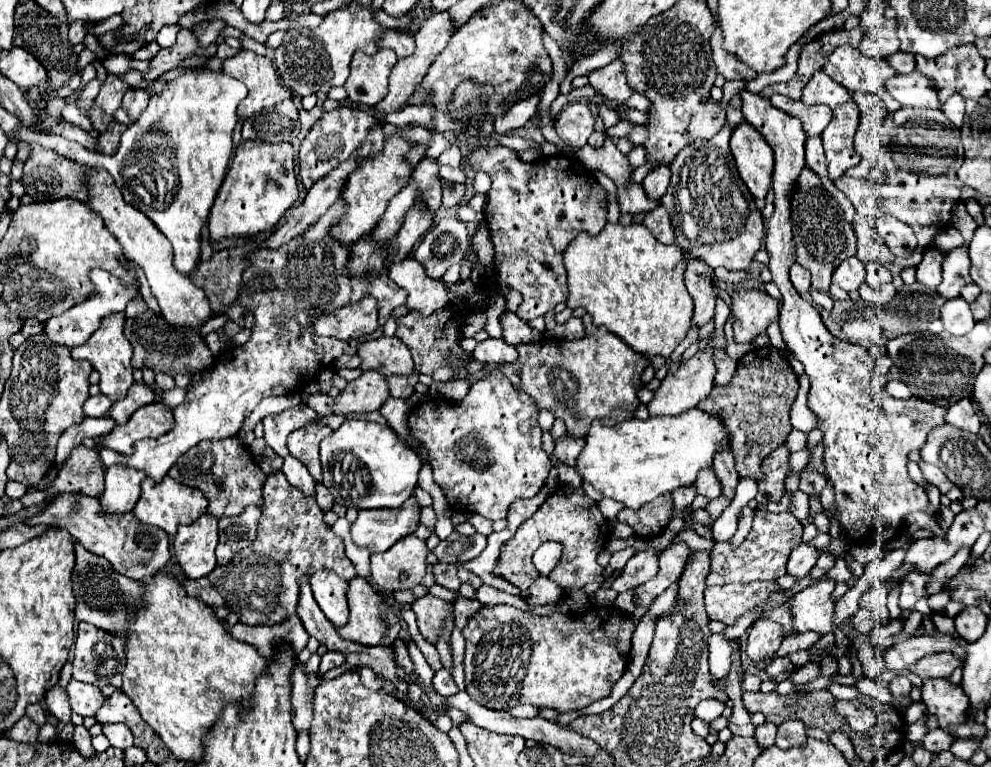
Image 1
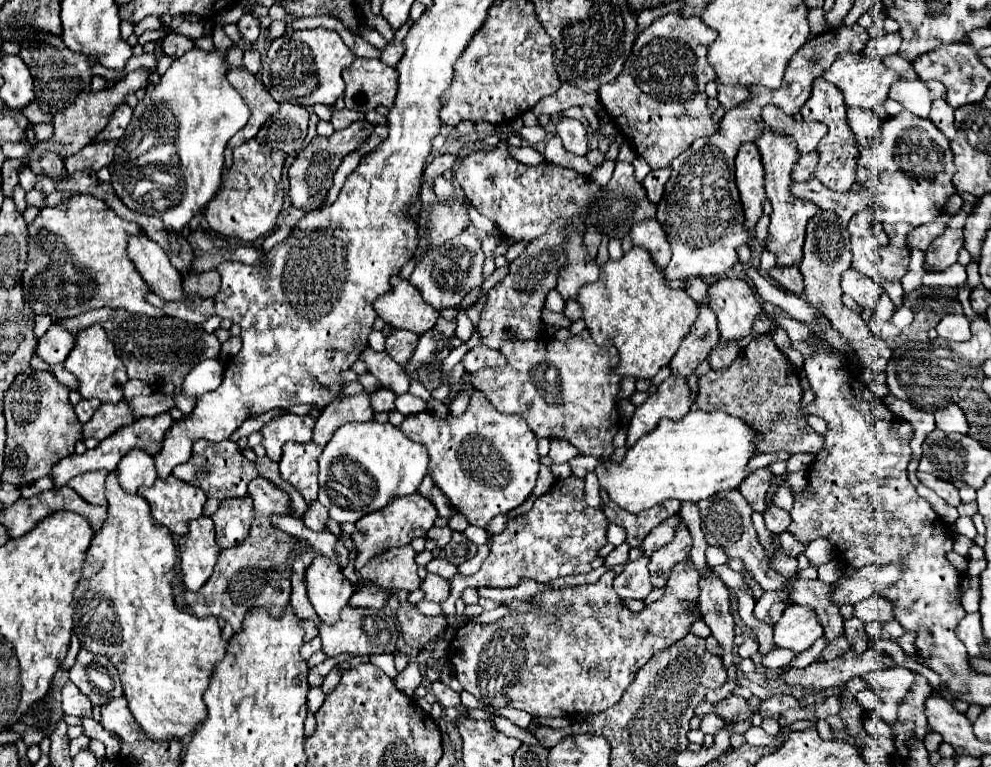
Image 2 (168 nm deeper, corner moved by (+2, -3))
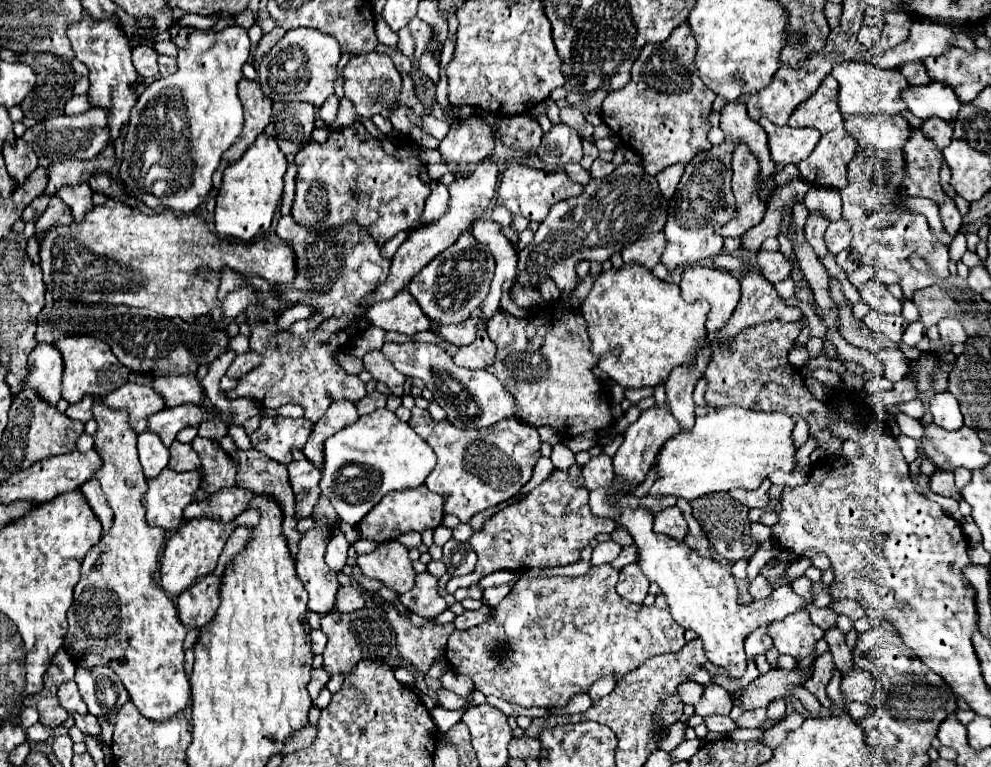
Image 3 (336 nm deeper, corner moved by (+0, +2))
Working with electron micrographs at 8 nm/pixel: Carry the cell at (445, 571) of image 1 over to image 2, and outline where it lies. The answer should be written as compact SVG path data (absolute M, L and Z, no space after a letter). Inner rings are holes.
M429 573L425 577L425 581L421 583L421 591L425 593L425 601L435 601L435 603L443 603L449 597L449 581Z

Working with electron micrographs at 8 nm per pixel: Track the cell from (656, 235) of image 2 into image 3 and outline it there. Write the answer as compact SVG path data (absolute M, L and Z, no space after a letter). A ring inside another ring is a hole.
M663 232L641 236L639 240L629 244L627 248L623 248L623 252L621 252L623 262L639 262L645 268L653 270L659 264L665 246L667 246L667 238Z

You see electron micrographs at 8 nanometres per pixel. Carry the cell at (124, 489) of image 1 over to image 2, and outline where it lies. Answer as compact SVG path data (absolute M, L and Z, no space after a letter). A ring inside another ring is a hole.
M131 449L131 453L121 459L117 473L119 485L129 493L137 493L139 487L149 487L157 479L153 455L145 453L143 449Z

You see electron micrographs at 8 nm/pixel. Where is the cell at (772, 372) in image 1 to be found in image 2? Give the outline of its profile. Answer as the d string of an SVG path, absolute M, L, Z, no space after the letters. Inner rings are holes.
M761 335L759 339L751 341L739 353L739 357L733 361L733 365L729 365L729 369L725 369L725 371L711 369L705 377L699 379L699 397L695 403L701 411L717 411L719 409L719 411L731 413L735 417L741 417L751 427L765 433L765 439L759 443L759 453L789 451L789 453L815 453L817 455L823 449L823 437L809 427L807 417L801 409L801 397L803 397L803 389L801 389L801 383L797 377L797 369L791 365L791 361L785 357L785 353L781 353L777 349L771 335Z

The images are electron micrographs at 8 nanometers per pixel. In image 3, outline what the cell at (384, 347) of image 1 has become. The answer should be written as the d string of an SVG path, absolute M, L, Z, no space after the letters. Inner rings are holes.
M371 350L363 356L363 364L365 364L365 370L373 374L375 380L381 380L389 386L391 394L395 396L403 396L403 382L405 382L405 376L383 356L383 352L379 350Z

